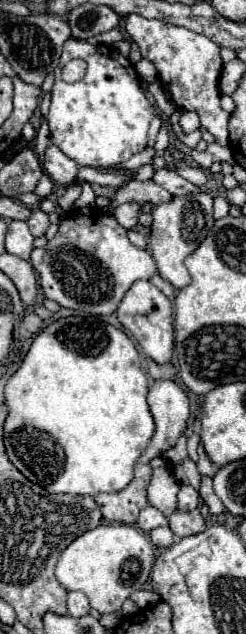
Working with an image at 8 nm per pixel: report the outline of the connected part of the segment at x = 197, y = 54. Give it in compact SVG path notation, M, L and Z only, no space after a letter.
M127 16L125 30L133 42L137 42L141 56L147 58L159 72L159 80L169 92L171 100L179 110L197 112L201 118L201 130L209 130L215 140L223 146L229 144L229 112L225 112L219 104L219 76L223 70L221 48L209 40L207 36L195 34L187 28L179 28L173 24L165 24L161 20L147 20L143 16Z

